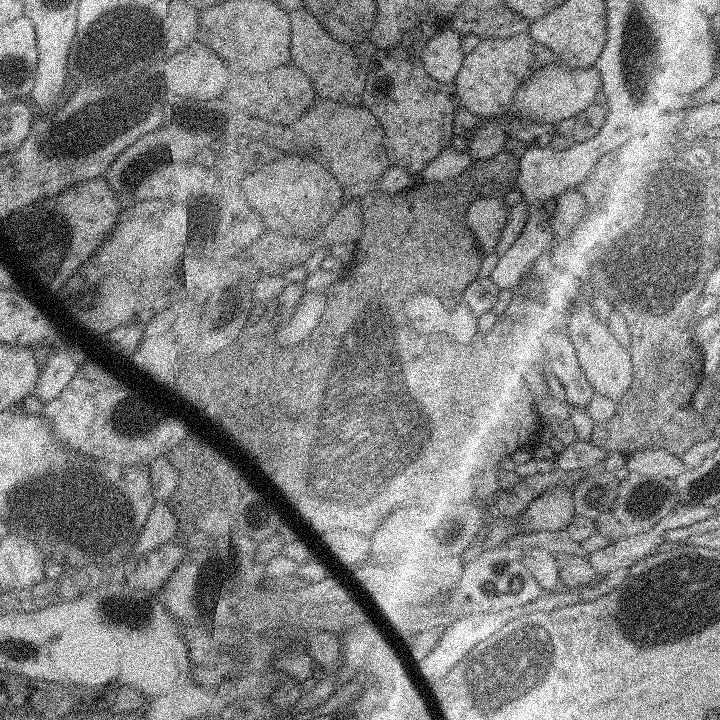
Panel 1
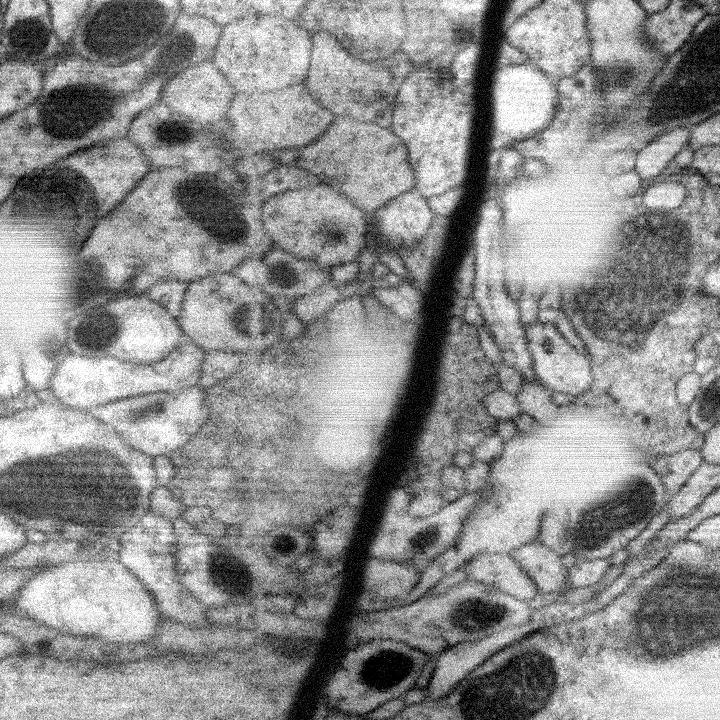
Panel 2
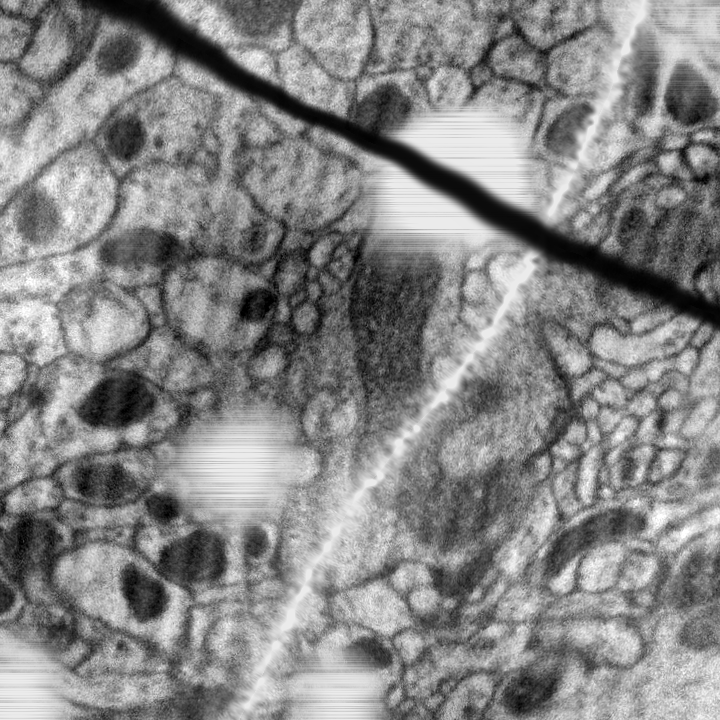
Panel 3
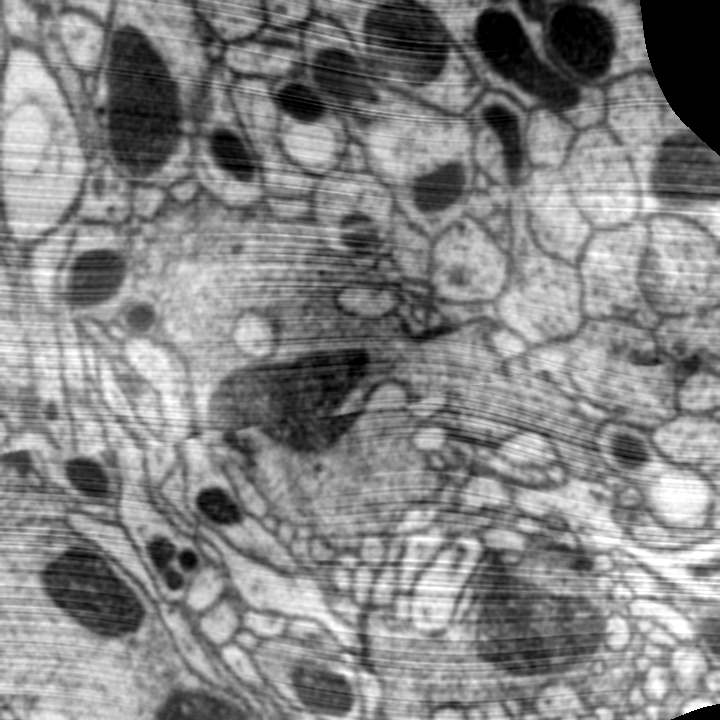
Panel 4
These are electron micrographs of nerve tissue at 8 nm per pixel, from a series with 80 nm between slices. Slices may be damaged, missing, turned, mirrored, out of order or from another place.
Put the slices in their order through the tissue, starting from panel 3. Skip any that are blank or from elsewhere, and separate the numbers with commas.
3, 1, 4, 2

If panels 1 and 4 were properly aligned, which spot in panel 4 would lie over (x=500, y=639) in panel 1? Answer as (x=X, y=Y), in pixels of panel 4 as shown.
(x=118, y=579)

